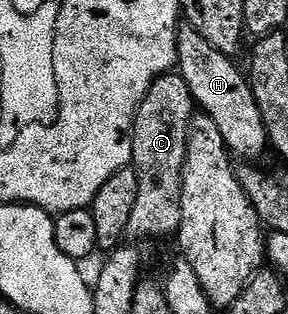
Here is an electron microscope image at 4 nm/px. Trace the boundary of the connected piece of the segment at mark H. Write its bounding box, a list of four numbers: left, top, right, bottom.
[175,26,269,162]

